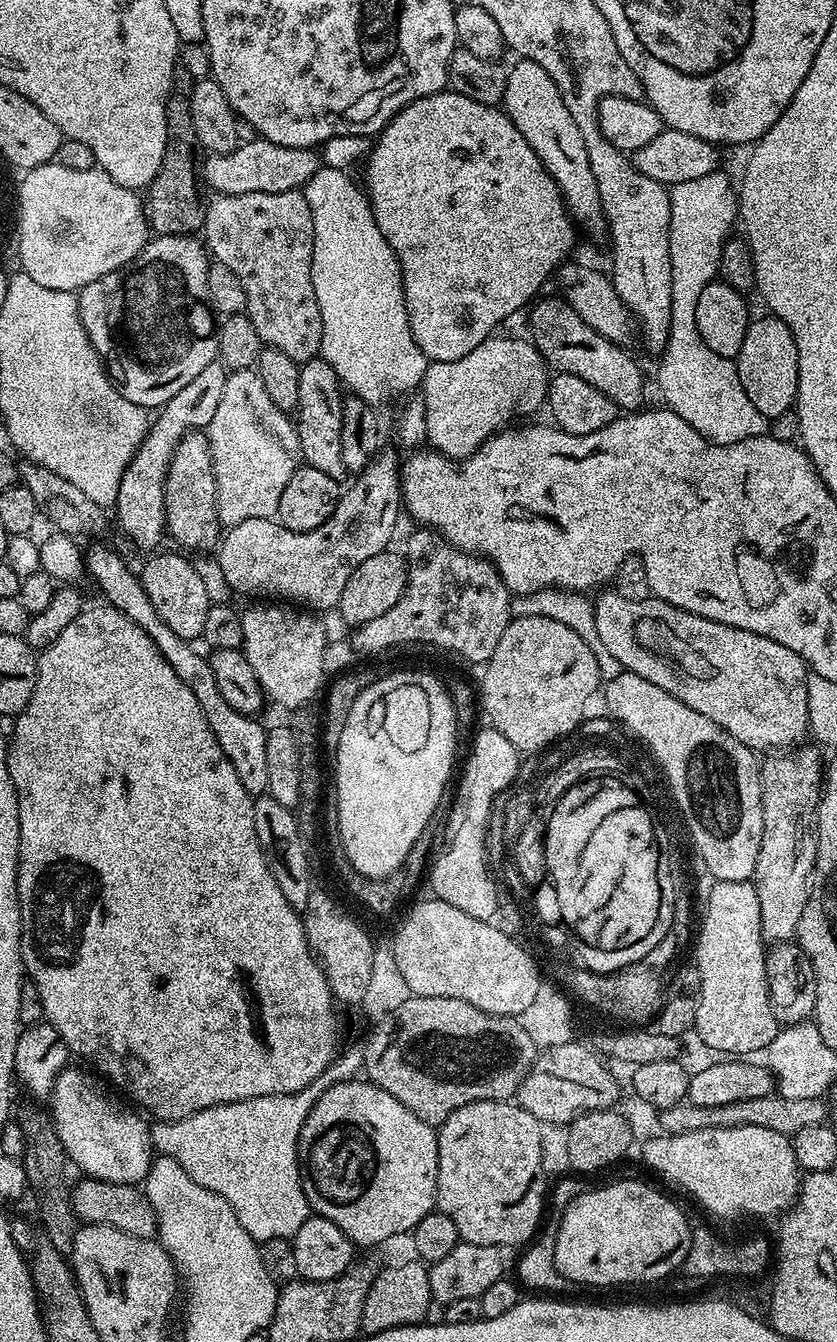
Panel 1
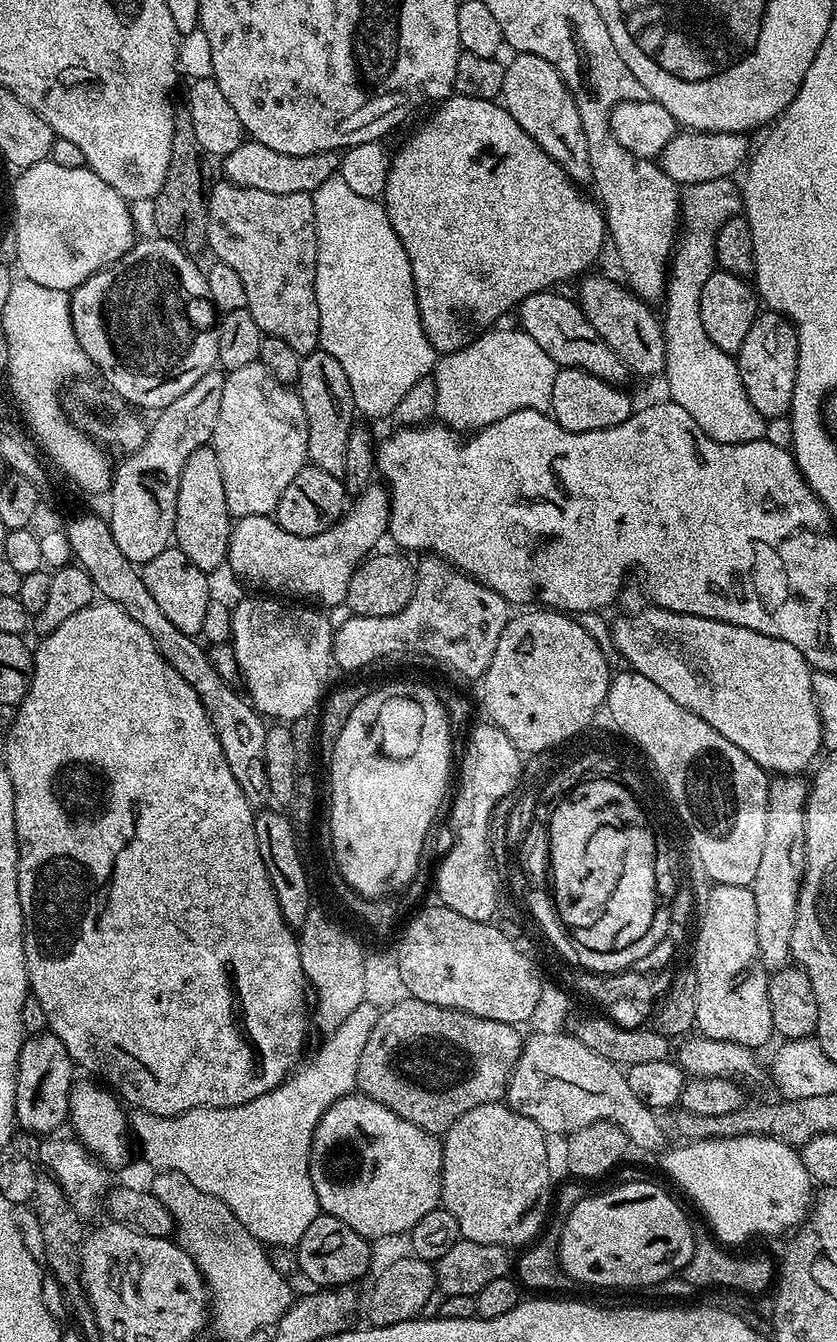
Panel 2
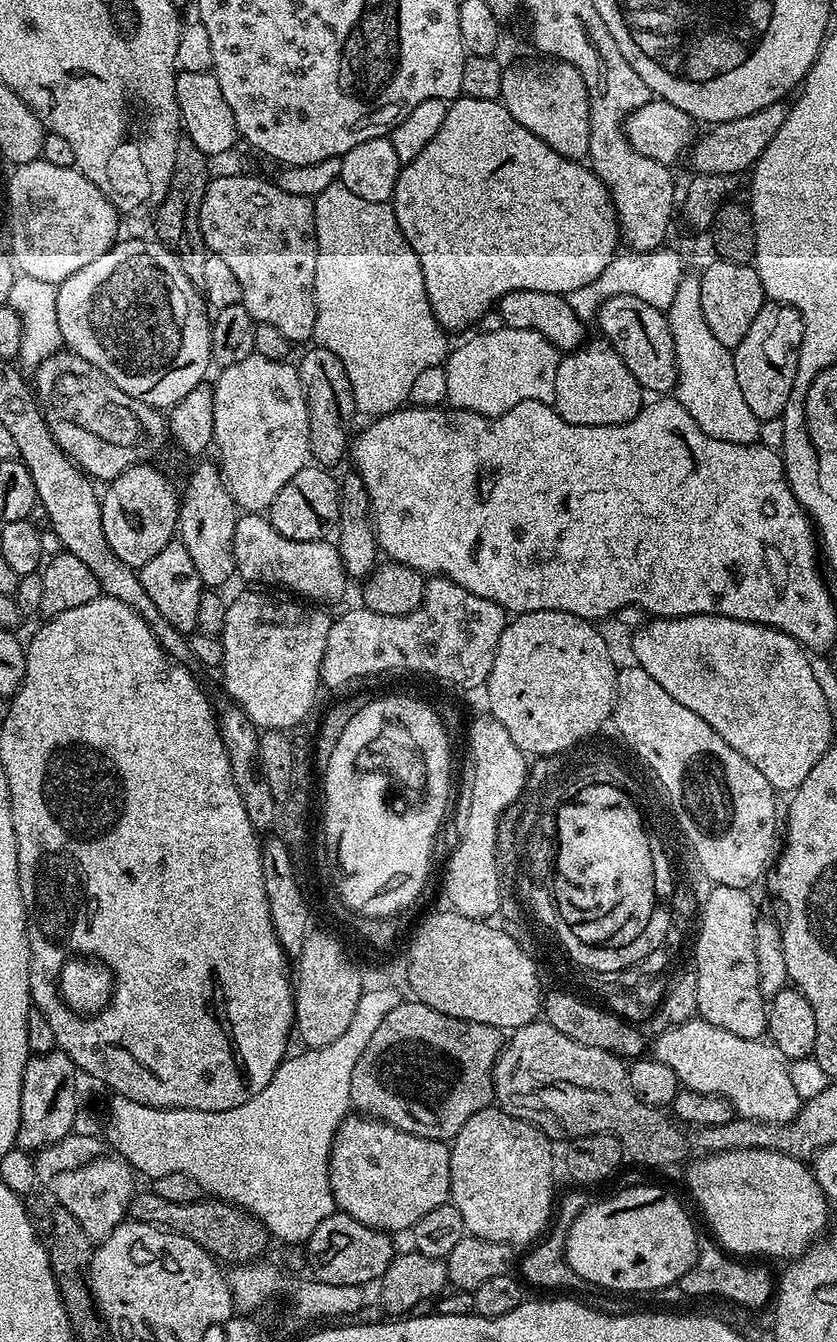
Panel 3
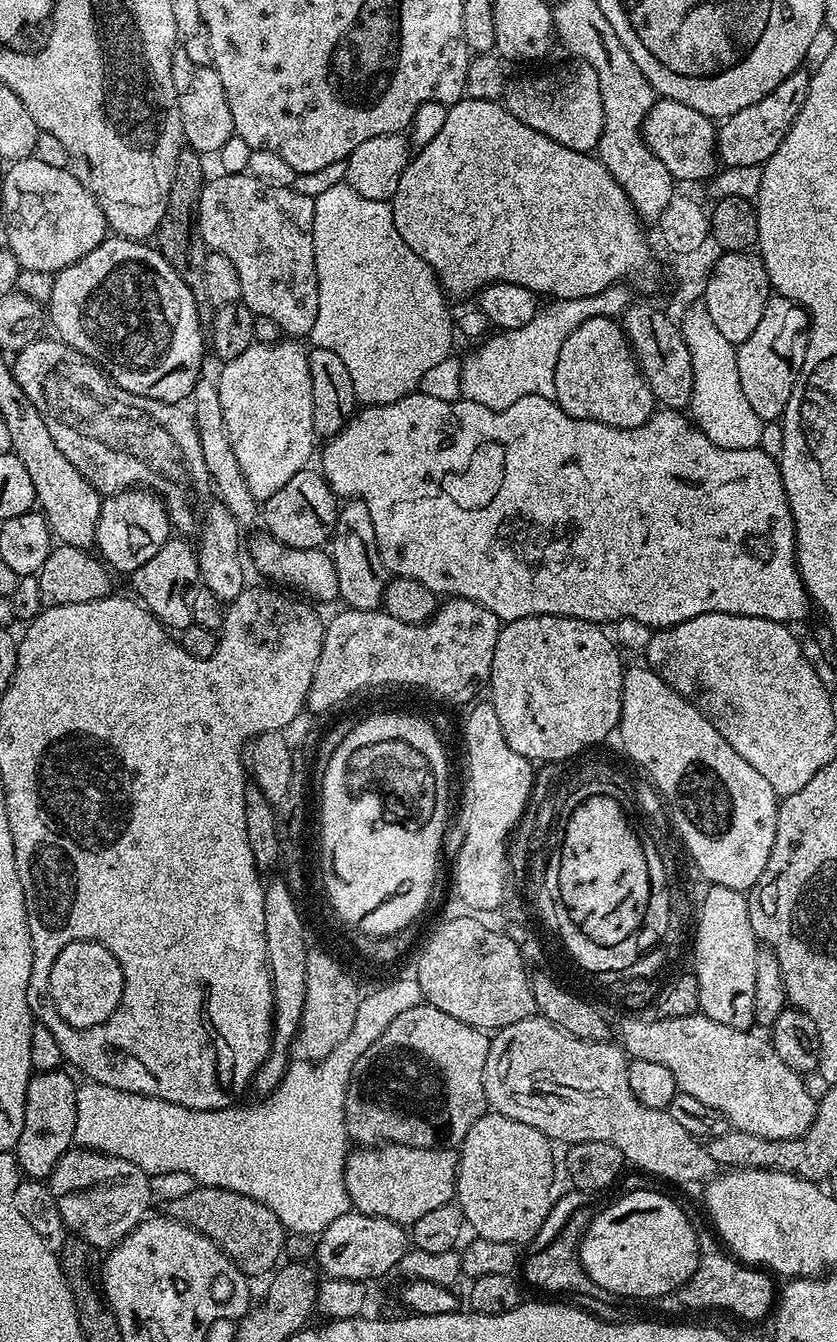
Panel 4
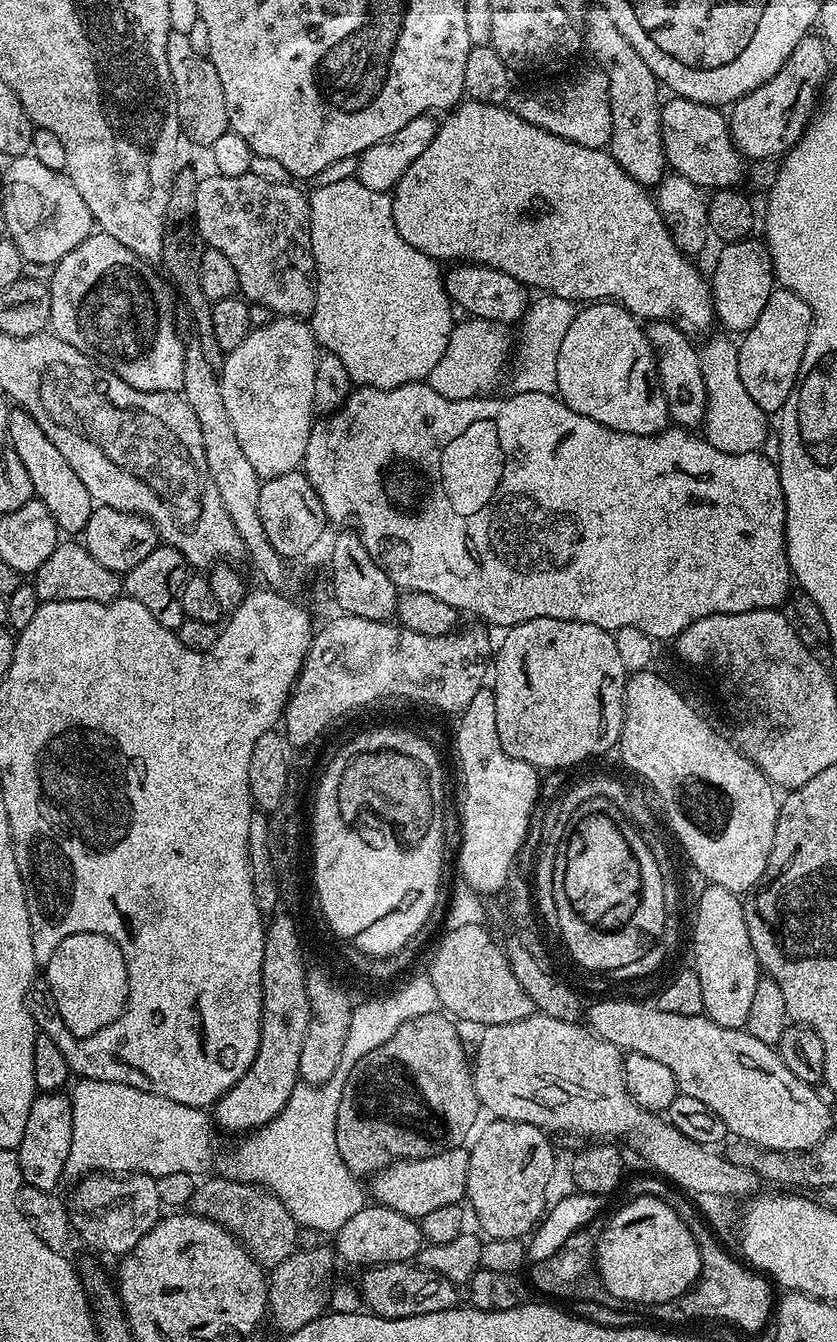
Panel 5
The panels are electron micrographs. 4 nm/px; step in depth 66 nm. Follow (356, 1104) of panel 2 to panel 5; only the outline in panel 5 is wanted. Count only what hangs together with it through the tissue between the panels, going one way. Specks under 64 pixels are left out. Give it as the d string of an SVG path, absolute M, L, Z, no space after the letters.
M464 1146L437 1150L433 1156L417 1160L396 1160L371 1177L370 1196L375 1203L398 1210L398 1214L419 1218L430 1214L430 1210L460 1204L466 1196L466 1174L469 1170L468 1148Z

